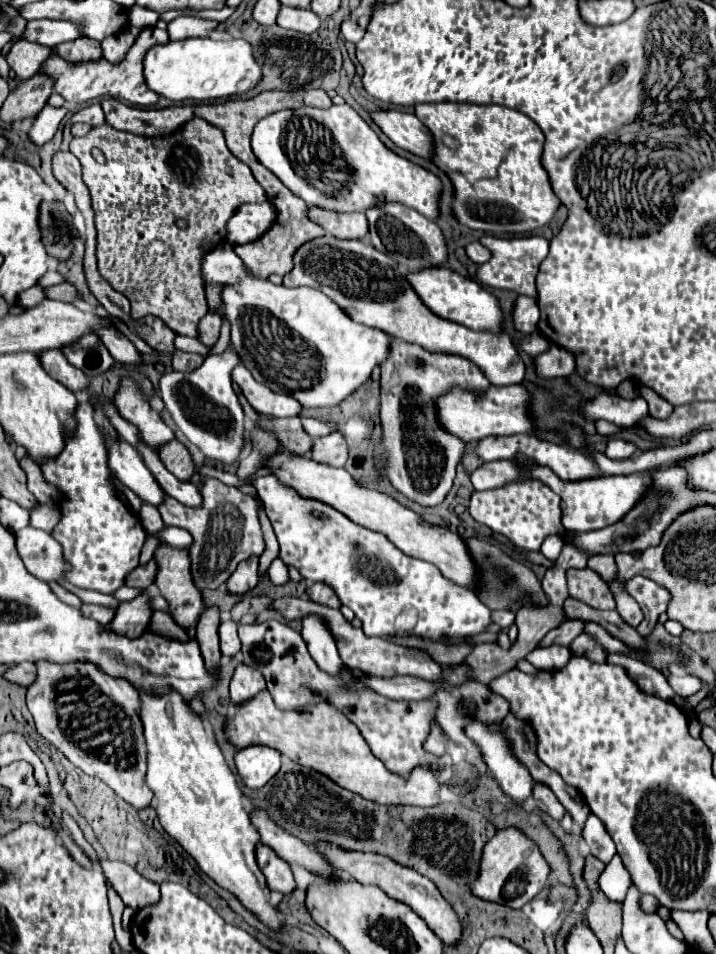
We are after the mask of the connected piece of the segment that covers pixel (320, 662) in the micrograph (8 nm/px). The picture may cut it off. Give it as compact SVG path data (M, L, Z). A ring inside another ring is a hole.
M307 616L303 620L301 634L303 634L303 640L309 648L311 658L317 662L317 666L323 672L335 676L337 672L343 672L347 668L337 654L337 646L335 646L331 632L325 628L325 622L319 616Z

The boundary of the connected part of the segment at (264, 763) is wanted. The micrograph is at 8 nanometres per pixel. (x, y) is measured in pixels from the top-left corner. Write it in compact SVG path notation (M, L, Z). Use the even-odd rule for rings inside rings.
M249 746L235 754L239 776L247 788L263 788L281 768L281 754L267 746Z

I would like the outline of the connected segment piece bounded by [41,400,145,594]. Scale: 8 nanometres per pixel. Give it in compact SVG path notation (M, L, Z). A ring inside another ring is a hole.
M87 400L77 408L77 436L67 440L65 450L57 460L45 462L41 472L61 494L61 522L53 530L53 538L63 546L65 560L73 564L69 582L111 594L125 584L125 576L139 566L139 554L145 544L145 530L139 518L119 500L111 472L107 468L107 448L103 434L95 422L93 406Z

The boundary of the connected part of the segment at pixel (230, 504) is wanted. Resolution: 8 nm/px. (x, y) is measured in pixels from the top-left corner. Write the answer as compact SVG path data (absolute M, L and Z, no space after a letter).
M207 478L203 486L199 488L201 492L201 506L191 508L185 506L171 496L165 496L161 502L159 514L165 522L165 526L177 526L187 530L193 536L193 544L189 546L189 558L191 558L191 576L193 584L201 588L215 588L217 580L217 570L219 570L219 586L229 580L229 576L235 572L237 564L241 560L247 560L251 556L261 556L265 550L263 542L263 532L259 524L259 506L261 500L243 494L239 488L225 486L217 478Z

